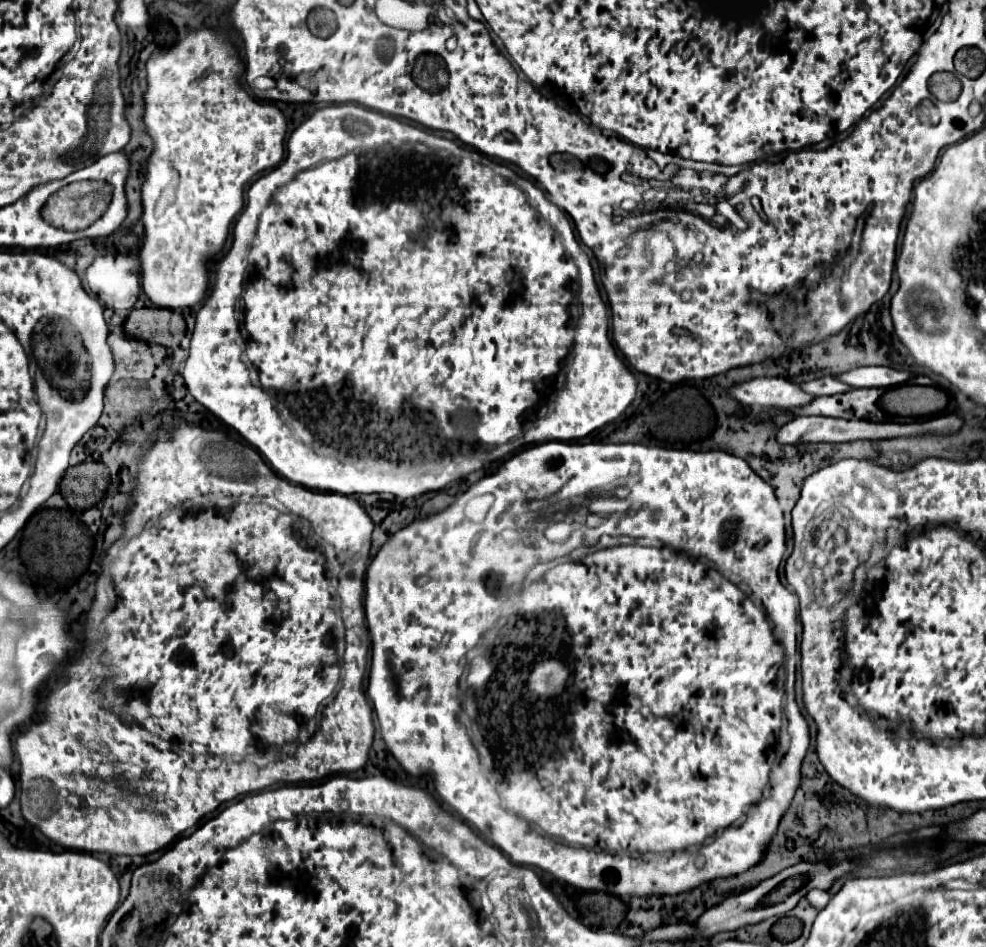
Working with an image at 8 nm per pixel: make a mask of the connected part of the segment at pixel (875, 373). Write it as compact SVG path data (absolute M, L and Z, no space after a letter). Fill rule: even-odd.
M855 367L837 375L837 379L843 379L843 383L847 383L849 387L879 387L879 389L901 385L909 377L913 375L891 367Z

